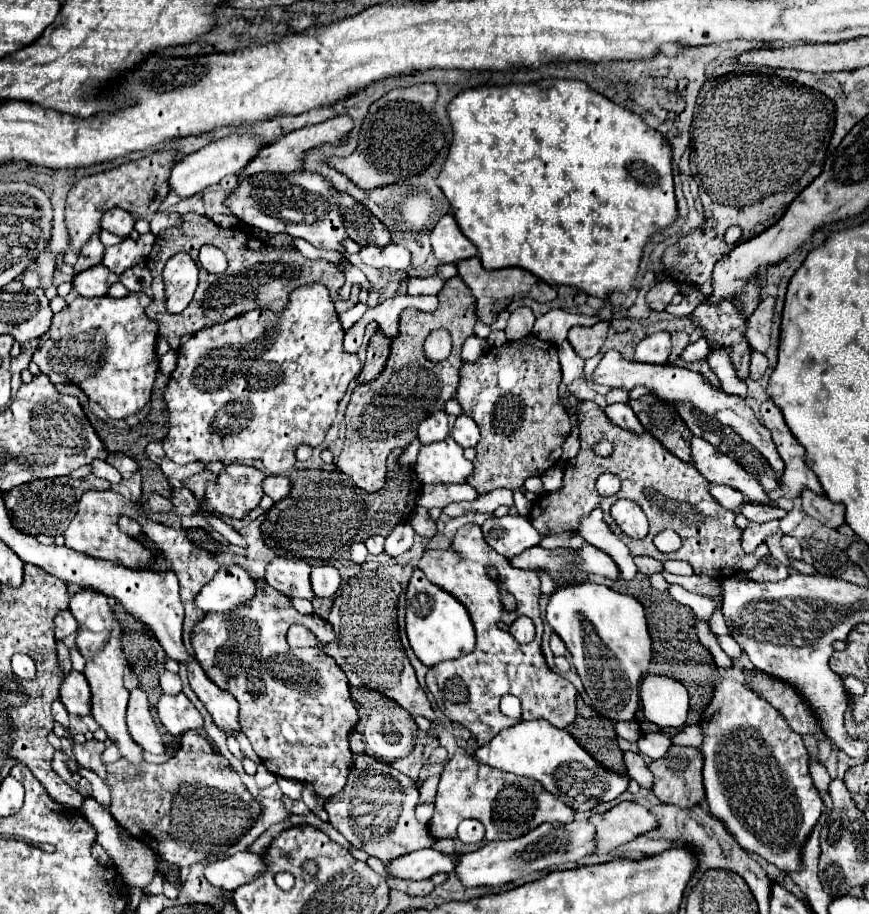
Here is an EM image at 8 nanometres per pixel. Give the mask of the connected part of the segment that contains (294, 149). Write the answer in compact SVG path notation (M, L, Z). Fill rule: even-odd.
M338 114L338 116L334 116L334 118L326 120L326 122L320 122L320 124L306 126L302 130L290 132L284 138L280 138L278 142L262 148L260 154L238 174L238 178L248 178L248 176L256 174L256 172L296 172L296 170L302 170L302 166L304 166L304 154L308 150L324 146L324 144L330 144L330 146L344 144L352 128L354 128L352 118L348 114Z

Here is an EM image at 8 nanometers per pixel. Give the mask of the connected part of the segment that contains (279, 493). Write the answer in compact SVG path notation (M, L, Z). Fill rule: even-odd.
M266 476L262 482L262 490L274 502L278 502L290 494L290 480L286 476Z

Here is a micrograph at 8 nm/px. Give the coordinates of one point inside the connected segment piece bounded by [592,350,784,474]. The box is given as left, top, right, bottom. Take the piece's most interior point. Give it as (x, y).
(674, 384)

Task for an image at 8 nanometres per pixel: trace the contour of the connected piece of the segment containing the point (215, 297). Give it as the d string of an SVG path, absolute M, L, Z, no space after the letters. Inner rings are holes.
M194 212L182 214L182 222L184 222L182 228L166 228L156 234L152 252L146 260L146 266L150 268L152 278L154 278L154 282L152 282L154 296L152 296L150 306L146 308L146 316L150 320L158 322L158 336L162 336L166 340L174 340L174 336L176 338L192 336L202 328L232 320L234 316L240 316L252 308L272 308L274 312L280 312L288 302L288 292L292 292L298 286L312 284L312 282L320 282L330 290L336 312L346 312L348 308L352 308L358 302L358 292L360 292L358 284L352 286L348 300L342 300L338 296L338 290L344 284L344 274L326 260L308 260L294 248L270 248L254 236L244 238L246 232L242 232L242 230L236 230L236 228L224 230L224 228L216 226L210 218L194 214ZM200 244L210 244L210 246L220 248L228 260L228 268L222 274L210 274L202 268L202 264L198 264L198 268L200 268L198 292L194 294L194 300L188 304L188 308L182 314L172 316L164 310L164 306L160 304L162 300L158 296L160 266L164 266L178 252L188 252L198 262Z

